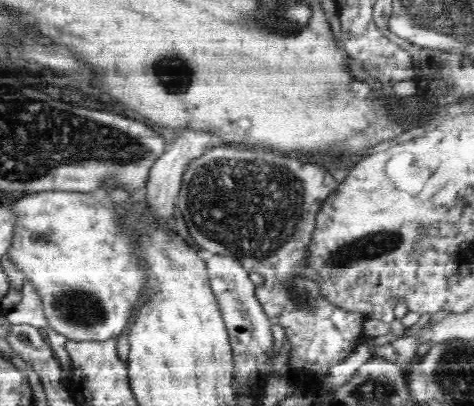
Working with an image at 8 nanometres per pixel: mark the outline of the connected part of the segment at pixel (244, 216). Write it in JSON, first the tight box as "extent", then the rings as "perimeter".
{"extent":[176,145,368,390],"perimeter":[[[220,145],[208,149],[202,157],[188,163],[182,189],[176,199],[178,211],[184,215],[184,223],[190,231],[188,237],[193,243],[209,255],[230,256],[248,271],[264,277],[264,284],[255,287],[255,296],[270,324],[280,325],[286,332],[290,342],[290,361],[287,366],[295,371],[298,390],[323,388],[330,367],[345,361],[361,345],[363,323],[368,318],[328,302],[324,294],[320,294],[320,286],[304,276],[308,267],[308,245],[316,227],[316,211],[320,211],[320,197],[330,197],[338,185],[336,179],[320,165],[302,163],[294,157],[276,155],[266,149],[238,149]]]}

